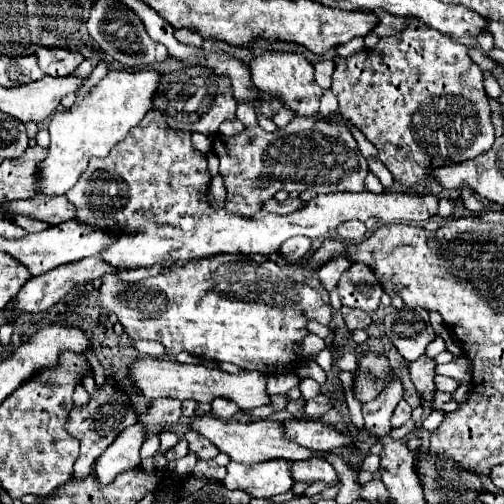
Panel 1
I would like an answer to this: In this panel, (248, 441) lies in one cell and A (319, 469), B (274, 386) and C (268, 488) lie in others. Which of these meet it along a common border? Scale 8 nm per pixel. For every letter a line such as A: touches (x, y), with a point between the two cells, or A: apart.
A: touches (306, 459)
B: apart
C: touches (258, 462)

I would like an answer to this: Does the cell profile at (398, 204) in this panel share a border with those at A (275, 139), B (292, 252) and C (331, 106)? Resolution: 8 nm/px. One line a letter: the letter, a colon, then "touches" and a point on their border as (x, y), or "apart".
A: touches (342, 191)
B: touches (292, 237)
C: apart

